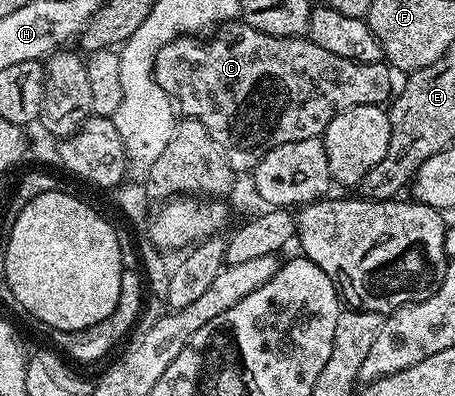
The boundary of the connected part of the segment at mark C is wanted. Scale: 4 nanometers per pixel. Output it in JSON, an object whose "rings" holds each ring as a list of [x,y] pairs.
{"rings":[[[228,22],[207,39],[211,38],[212,40],[207,40],[202,44],[202,39],[180,36],[170,40],[165,46],[161,46],[161,50],[155,59],[155,81],[161,86],[161,90],[167,92],[167,95],[171,97],[177,105],[178,111],[184,117],[201,121],[205,130],[209,130],[213,142],[217,142],[217,146],[223,151],[223,157],[226,158],[227,165],[239,174],[243,174],[243,172],[250,173],[259,165],[261,158],[265,158],[265,154],[269,154],[269,150],[281,146],[285,142],[301,142],[305,138],[322,137],[324,130],[329,126],[329,122],[333,122],[333,118],[337,118],[337,114],[341,114],[341,110],[349,110],[349,106],[361,106],[362,104],[386,105],[393,96],[393,88],[391,92],[391,75],[393,75],[393,72],[386,63],[362,64],[361,62],[353,62],[349,58],[340,58],[337,54],[329,54],[329,50],[314,44],[306,35],[274,36],[273,34],[265,34],[256,28],[251,28],[248,24],[242,22]]]}

